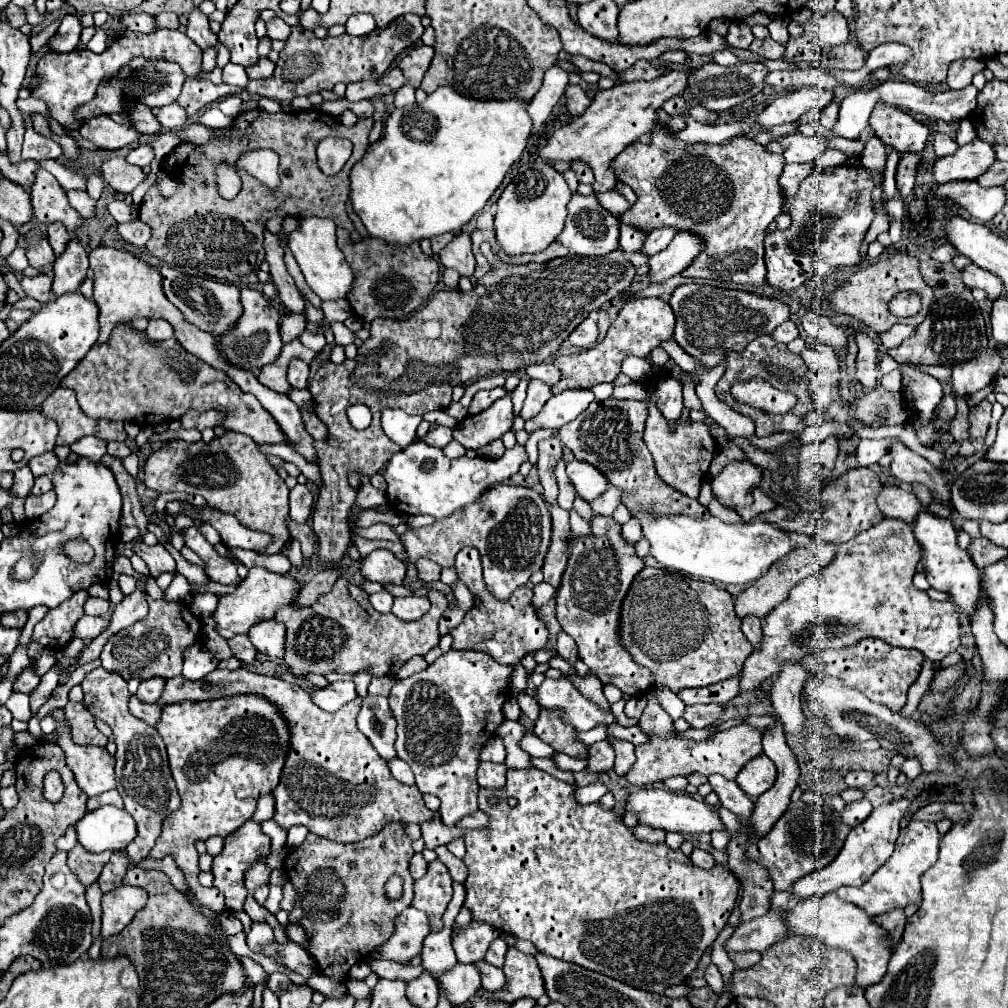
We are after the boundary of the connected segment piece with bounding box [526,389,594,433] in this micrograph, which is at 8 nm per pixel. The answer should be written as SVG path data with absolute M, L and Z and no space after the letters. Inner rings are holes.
M590 389L558 393L544 405L544 409L536 417L526 421L526 431L538 431L548 427L552 433L558 433L562 425L576 419L592 401L594 393Z

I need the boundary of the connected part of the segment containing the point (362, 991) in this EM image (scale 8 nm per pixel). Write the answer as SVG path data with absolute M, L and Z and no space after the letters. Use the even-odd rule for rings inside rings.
M348 979L344 985L346 985L348 991L352 991L352 997L354 997L354 999L364 999L364 997L370 997L370 995L372 995L372 989L370 989L364 981Z

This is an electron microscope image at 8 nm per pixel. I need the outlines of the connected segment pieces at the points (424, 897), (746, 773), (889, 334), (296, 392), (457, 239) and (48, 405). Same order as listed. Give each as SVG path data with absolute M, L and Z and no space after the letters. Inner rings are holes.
M441 861L430 863L428 873L422 879L414 881L412 907L428 913L432 931L442 929L442 915L453 896L452 884L446 866Z
M760 755L746 763L746 767L738 773L736 783L750 799L756 799L774 785L774 779L776 779L776 765L766 755Z
M894 325L892 329L888 329L888 331L884 331L884 333L878 333L878 339L880 339L880 345L884 345L886 349L890 349L890 347L896 347L896 345L900 345L908 335L914 335L912 331L914 331L916 327L912 327L912 325Z
M288 389L288 397L298 405L298 407L302 407L304 403L308 403L310 405L310 409L314 411L314 399L312 399L312 395L310 395L310 391L308 389Z
M456 233L454 239L438 253L438 261L444 267L452 267L460 271L464 277L472 277L474 273L474 255L470 249L470 235L468 233Z
M58 387L52 395L48 395L48 399L44 399L40 411L58 423L58 445L72 445L86 435L96 435L104 441L126 441L122 423L108 423L108 419L94 421L84 415L72 389Z

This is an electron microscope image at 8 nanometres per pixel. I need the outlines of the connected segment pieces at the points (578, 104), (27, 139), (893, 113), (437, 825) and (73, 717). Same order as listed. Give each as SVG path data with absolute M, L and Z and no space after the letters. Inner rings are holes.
M568 84L564 97L566 97L566 109L572 117L580 117L584 113L584 109L590 105L590 98L579 88L578 85Z
M22 113L26 121L26 135L24 135L24 147L22 147L22 159L34 159L34 161L44 161L44 159L58 159L60 157L60 145L54 143L48 137L38 135L32 129L32 115Z
M878 105L872 111L870 129L884 145L890 145L898 153L920 153L928 139L926 125L892 105Z
M436 811L434 819L426 821L422 825L422 839L426 843L426 849L436 849L438 845L446 845L450 843L452 839L456 837L462 837L464 835L464 829L458 829L458 827L444 827L442 819L440 819L440 813Z
M68 701L68 705L64 707L64 713L70 713L70 725L72 725L72 735L74 735L74 743L80 745L102 745L106 747L108 737L104 737L96 725L94 725L94 717L92 713L82 705L82 703L74 703Z

